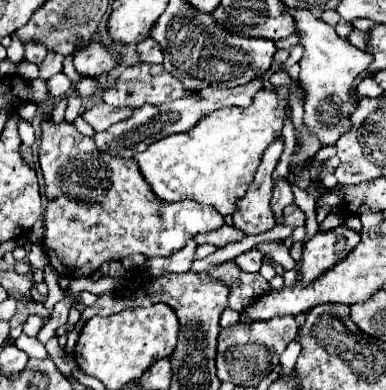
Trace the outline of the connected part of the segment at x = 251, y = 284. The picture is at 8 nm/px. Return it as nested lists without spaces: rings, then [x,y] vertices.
[[[233,260],[223,262],[219,266],[211,266],[207,270],[209,274],[213,274],[213,278],[221,278],[221,282],[231,286],[231,298],[229,298],[229,308],[237,310],[237,312],[245,312],[249,304],[253,304],[257,298],[261,298],[263,294],[271,292],[269,282],[257,272],[257,274],[249,274],[243,272]]]

